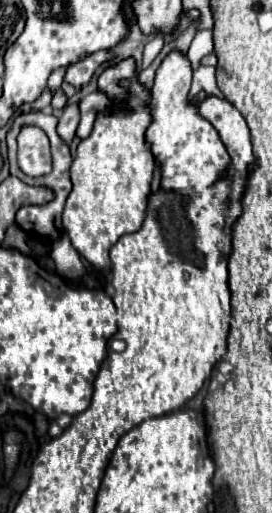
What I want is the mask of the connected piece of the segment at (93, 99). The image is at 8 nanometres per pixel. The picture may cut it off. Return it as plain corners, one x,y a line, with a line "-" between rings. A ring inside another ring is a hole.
93,92
85,98
79,100
79,112
81,112
81,120
79,120
79,126
77,126
77,136
79,138
87,138
91,128
93,128
93,120
95,120
95,114
97,112
105,112
109,106
109,100
105,94
101,92

